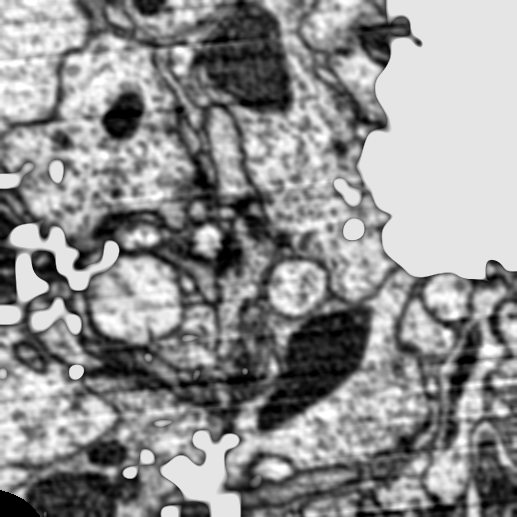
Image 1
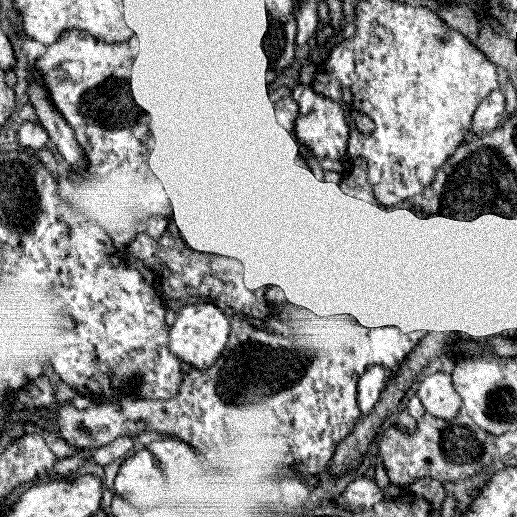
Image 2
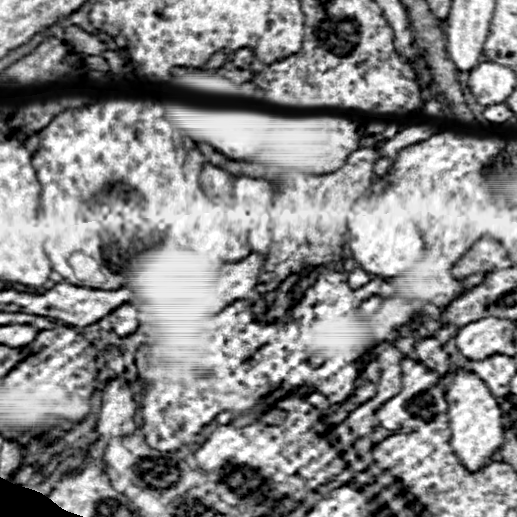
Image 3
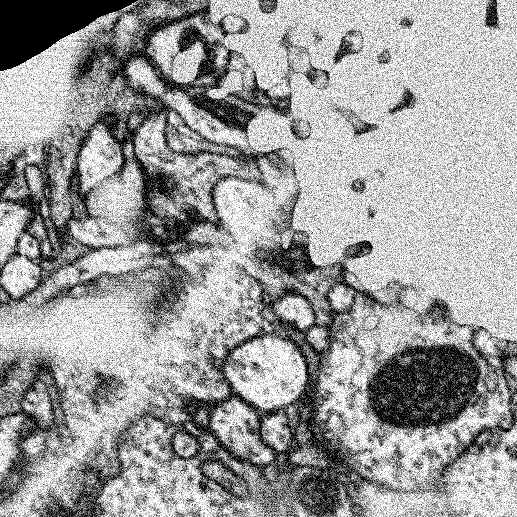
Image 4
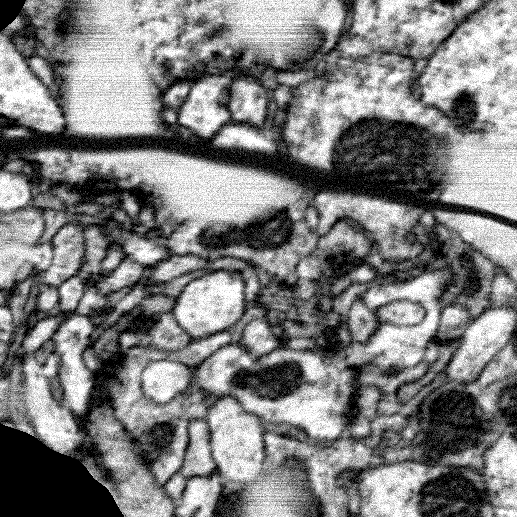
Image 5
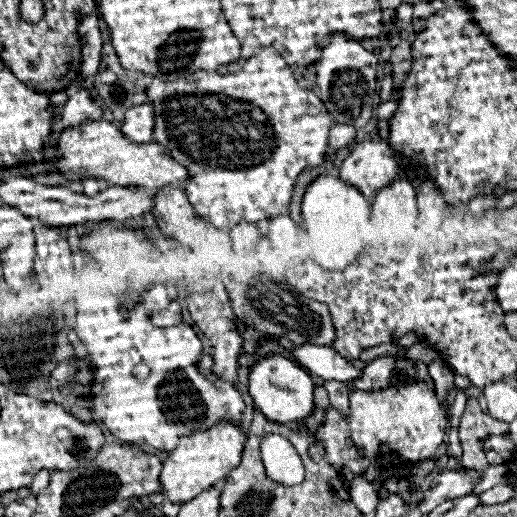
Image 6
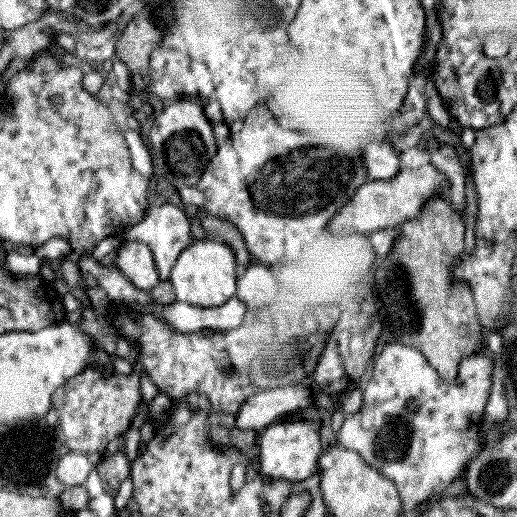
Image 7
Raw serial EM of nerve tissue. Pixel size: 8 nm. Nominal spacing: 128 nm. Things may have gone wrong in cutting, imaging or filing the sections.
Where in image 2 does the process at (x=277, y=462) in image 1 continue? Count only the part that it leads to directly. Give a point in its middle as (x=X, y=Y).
(x=370, y=385)

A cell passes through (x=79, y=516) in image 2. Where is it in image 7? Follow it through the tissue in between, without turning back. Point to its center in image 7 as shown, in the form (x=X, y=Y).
(x=356, y=494)

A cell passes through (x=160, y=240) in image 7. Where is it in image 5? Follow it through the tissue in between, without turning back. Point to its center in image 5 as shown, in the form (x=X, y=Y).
(x=248, y=101)

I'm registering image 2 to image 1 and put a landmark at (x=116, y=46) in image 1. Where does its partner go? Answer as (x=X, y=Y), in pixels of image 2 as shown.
(x=34, y=70)

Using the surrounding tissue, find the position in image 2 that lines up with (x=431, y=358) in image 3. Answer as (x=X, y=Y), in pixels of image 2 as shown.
(x=124, y=430)

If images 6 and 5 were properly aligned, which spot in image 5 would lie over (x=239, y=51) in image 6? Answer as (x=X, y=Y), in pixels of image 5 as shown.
(x=406, y=77)

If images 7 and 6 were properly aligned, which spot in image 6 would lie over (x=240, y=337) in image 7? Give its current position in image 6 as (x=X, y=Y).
(x=325, y=282)

